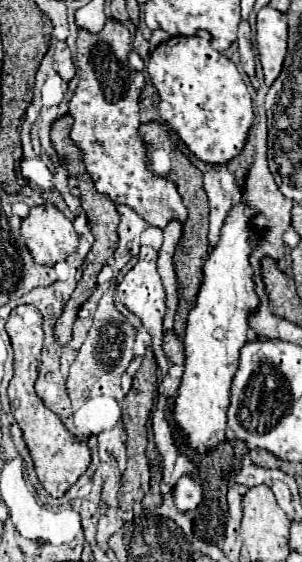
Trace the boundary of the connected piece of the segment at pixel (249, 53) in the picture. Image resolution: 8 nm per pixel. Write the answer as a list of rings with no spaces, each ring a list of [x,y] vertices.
[[[241,22],[239,24],[239,38],[237,38],[237,44],[239,44],[239,56],[241,56],[241,66],[243,70],[253,76],[255,74],[255,54],[253,54],[253,48],[251,48],[251,30],[249,30],[249,24],[247,22]]]

